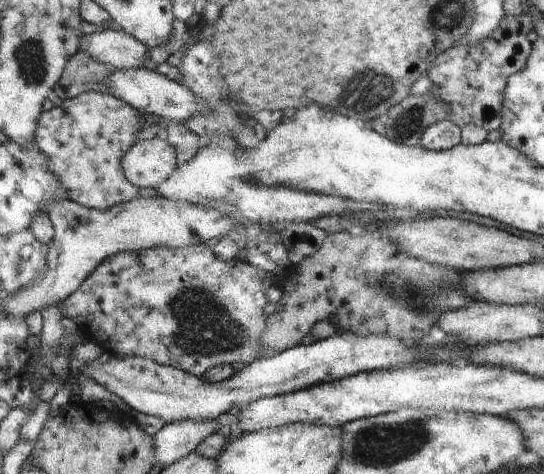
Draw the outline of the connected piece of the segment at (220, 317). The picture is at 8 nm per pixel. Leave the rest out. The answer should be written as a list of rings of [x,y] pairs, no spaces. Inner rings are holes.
[[[206,244],[190,245],[182,249],[157,247],[137,252],[119,253],[117,256],[106,260],[80,286],[80,289],[65,301],[62,307],[66,316],[74,319],[78,324],[80,323],[90,335],[96,337],[96,341],[100,345],[104,345],[106,349],[114,351],[116,355],[120,357],[144,356],[145,358],[156,360],[165,366],[174,366],[203,379],[204,372],[217,365],[247,365],[258,359],[258,357],[262,357],[263,341],[266,340],[264,339],[264,335],[266,335],[264,334],[264,329],[268,329],[268,321],[264,319],[264,311],[262,311],[264,305],[267,303],[263,293],[266,286],[270,286],[270,283],[263,281],[260,273],[254,267],[250,267],[248,261],[240,261],[237,258],[224,261],[223,258],[218,257]]]

